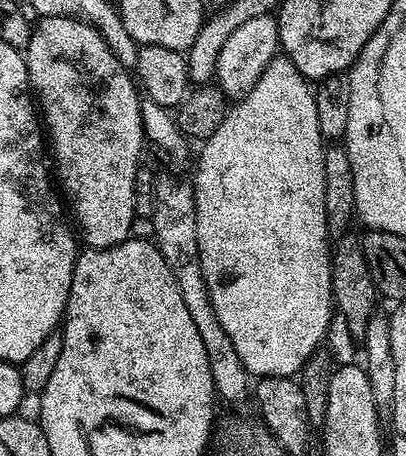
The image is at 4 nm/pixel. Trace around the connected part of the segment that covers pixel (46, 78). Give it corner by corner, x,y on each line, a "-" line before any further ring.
63,16
42,17
38,22
41,23
33,26
33,35
29,37
29,44
23,51
25,67
29,70
29,85
43,111
43,126
51,147
51,162
55,167
56,177
57,174
61,177
60,189
63,194
65,189
64,197
67,199
72,221
83,242
85,237
86,247
102,250
130,237
134,217
135,176
138,166
143,162
141,146
146,145
141,119
143,98
135,85
134,75
121,66
119,60
115,60
111,48
90,22

